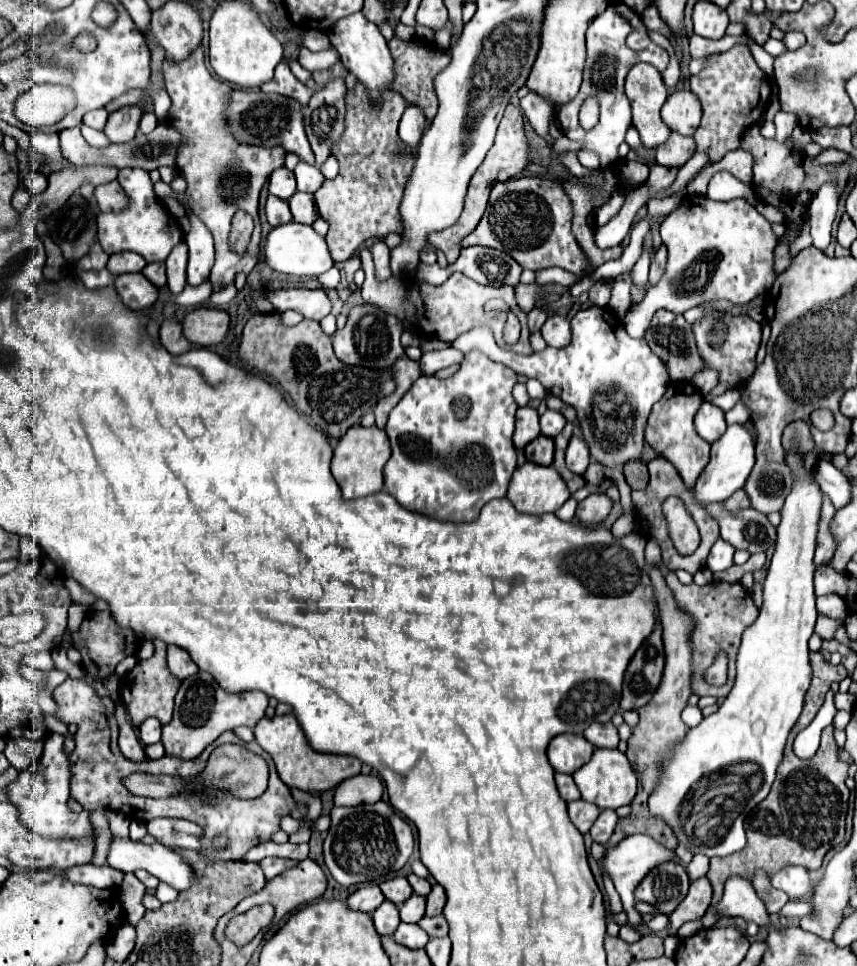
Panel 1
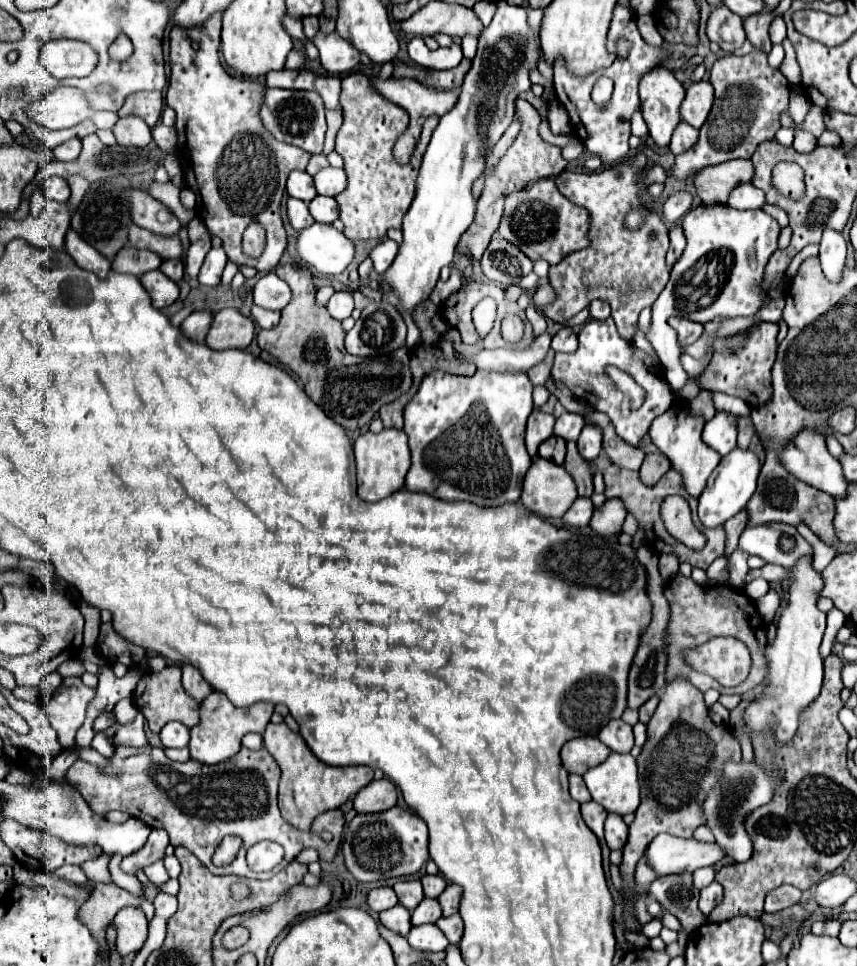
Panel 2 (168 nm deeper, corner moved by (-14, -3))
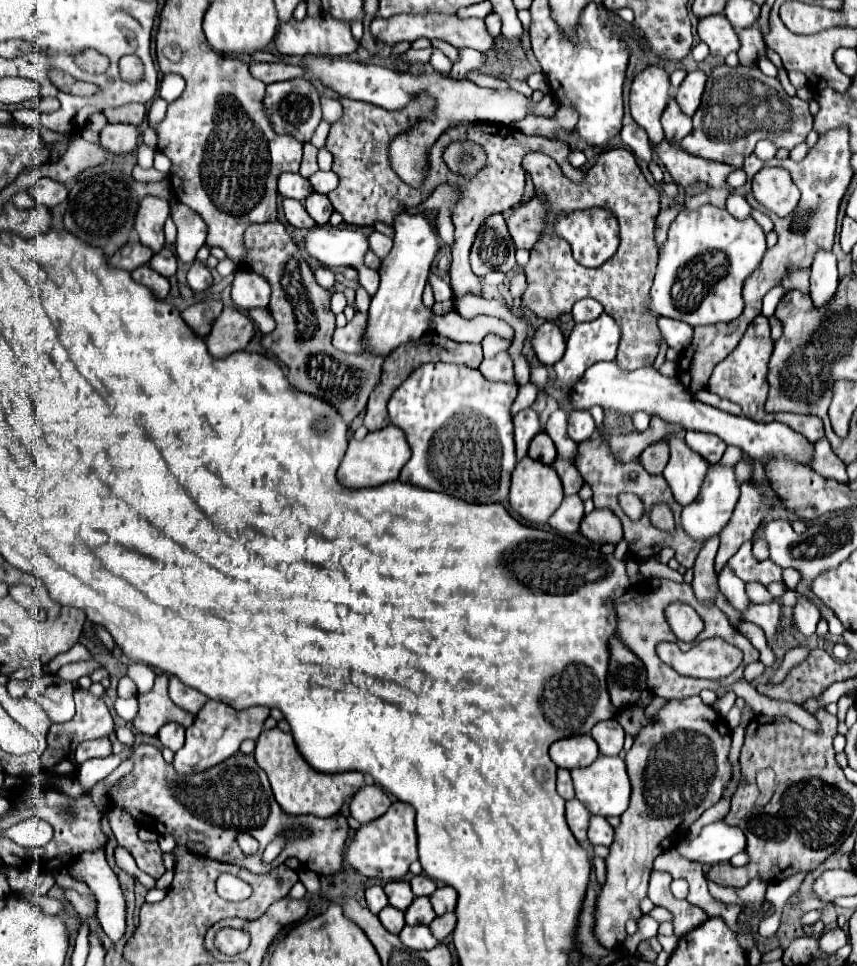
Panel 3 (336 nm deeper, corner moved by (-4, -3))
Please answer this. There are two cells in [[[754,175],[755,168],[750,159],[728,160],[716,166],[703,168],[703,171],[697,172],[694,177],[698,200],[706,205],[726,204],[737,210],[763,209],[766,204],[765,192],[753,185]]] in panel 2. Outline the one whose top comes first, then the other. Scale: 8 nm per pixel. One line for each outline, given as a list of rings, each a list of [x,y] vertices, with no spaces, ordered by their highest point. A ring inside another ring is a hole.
[[[750,159],[728,160],[703,168],[694,177],[698,200],[702,204],[726,204],[731,190],[739,183],[752,183],[755,168]]]
[[[739,183],[731,190],[726,206],[737,210],[763,209],[766,204],[765,192],[753,183]]]

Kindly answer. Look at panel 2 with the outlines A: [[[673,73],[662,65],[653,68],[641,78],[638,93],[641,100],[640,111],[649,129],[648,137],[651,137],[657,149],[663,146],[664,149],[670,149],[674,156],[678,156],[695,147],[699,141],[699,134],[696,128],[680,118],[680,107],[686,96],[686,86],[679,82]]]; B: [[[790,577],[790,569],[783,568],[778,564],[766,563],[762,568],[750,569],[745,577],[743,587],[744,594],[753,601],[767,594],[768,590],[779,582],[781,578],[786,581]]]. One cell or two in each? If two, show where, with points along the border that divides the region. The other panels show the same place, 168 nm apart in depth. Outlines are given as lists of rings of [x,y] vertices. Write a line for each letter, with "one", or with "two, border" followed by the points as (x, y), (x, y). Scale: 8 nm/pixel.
A: two, border (682, 121), (674, 129), (667, 148)
B: two, border (745, 584), (755, 578), (763, 578), (772, 584)

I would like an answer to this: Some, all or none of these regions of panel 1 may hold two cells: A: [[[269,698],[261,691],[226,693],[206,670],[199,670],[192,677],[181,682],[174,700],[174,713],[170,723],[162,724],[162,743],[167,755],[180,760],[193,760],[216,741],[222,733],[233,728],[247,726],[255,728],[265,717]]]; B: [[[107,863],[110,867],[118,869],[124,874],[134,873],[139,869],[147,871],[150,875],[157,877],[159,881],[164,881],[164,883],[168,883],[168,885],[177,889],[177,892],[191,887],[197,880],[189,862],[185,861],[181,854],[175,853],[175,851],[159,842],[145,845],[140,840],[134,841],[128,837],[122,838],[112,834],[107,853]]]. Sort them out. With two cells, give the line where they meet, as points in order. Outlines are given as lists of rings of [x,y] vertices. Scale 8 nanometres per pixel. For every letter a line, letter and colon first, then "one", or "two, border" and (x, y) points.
A: one
B: one

